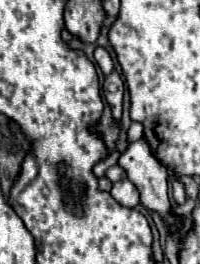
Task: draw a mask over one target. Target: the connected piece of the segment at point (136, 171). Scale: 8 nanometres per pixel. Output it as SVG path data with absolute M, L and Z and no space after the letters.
M139 138L137 142L133 142L133 144L123 152L123 156L119 158L119 166L127 170L129 180L137 186L137 190L139 190L139 194L141 194L141 204L143 204L145 208L149 208L151 212L155 212L155 214L161 216L161 220L163 220L163 224L165 224L165 228L167 228L169 234L177 234L179 228L183 226L183 218L175 212L175 208L173 208L173 204L171 204L171 200L169 200L169 192L167 192L167 190L169 190L167 170L165 170L165 168L159 164L159 160L153 156L153 152L151 152L147 140L145 140L145 138Z

